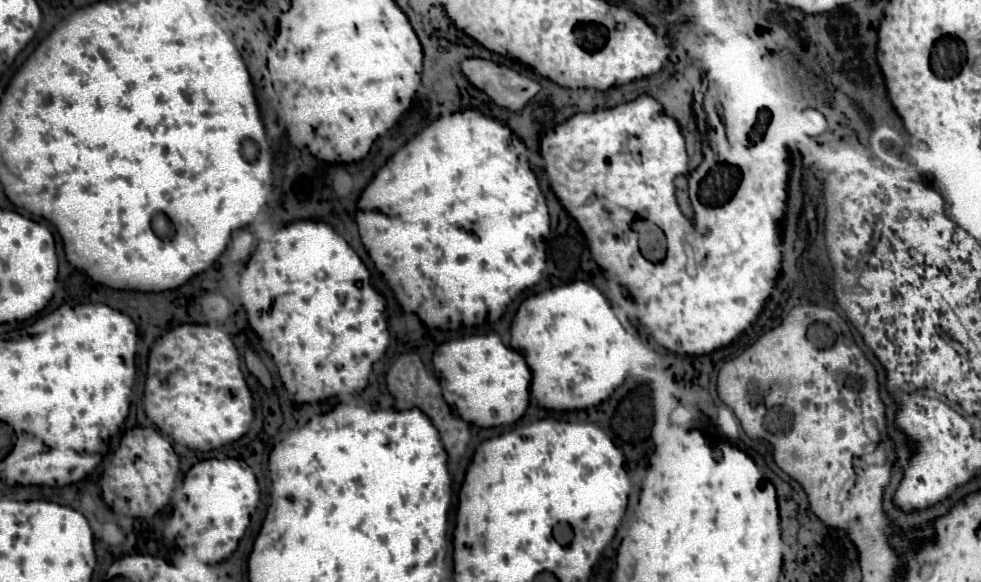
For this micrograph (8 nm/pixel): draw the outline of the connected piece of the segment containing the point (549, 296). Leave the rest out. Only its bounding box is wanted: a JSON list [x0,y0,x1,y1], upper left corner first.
[510,282,630,410]

